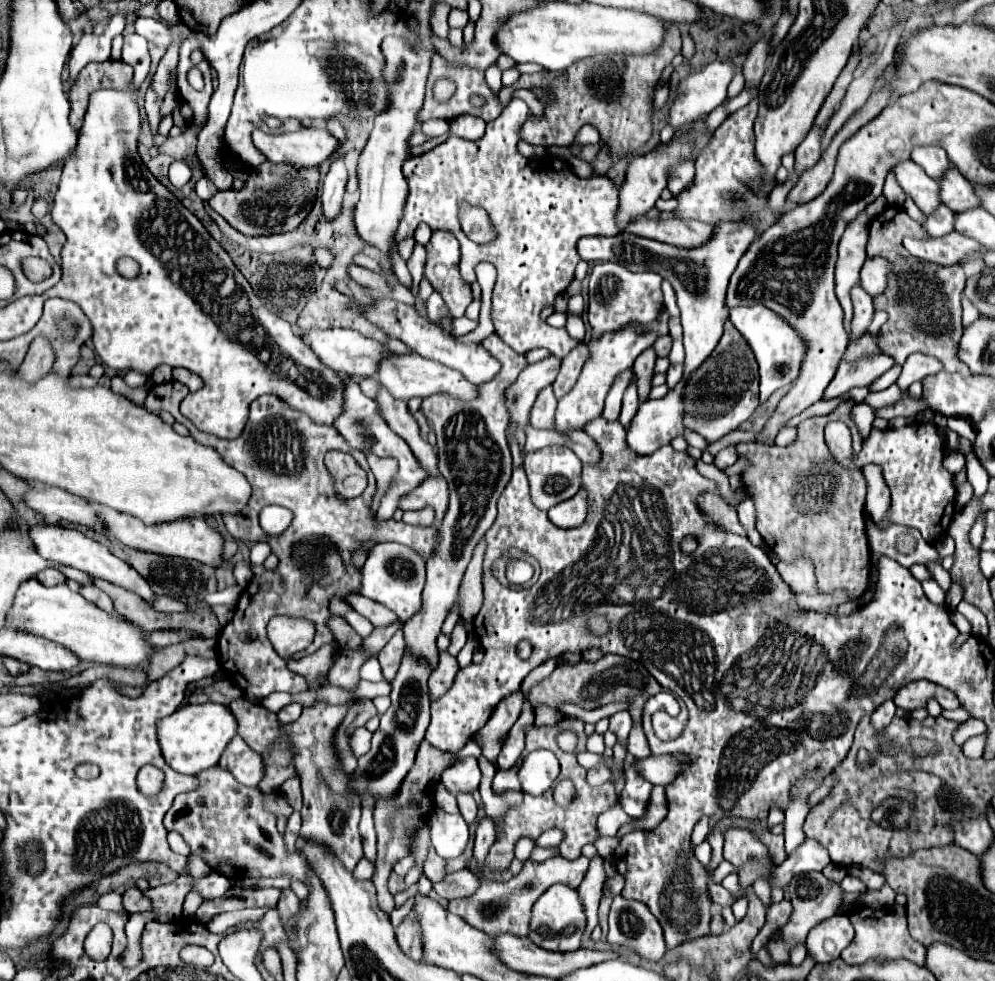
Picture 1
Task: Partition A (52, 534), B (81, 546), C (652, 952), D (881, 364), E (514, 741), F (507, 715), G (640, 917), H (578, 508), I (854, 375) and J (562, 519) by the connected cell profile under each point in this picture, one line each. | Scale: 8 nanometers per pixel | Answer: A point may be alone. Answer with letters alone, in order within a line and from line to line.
A B
C G
D I
E
F
H J

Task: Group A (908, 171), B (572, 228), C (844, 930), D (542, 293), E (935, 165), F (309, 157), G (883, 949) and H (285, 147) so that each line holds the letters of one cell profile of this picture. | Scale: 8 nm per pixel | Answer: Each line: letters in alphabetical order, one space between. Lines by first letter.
A
B D
C
E
F H
G

